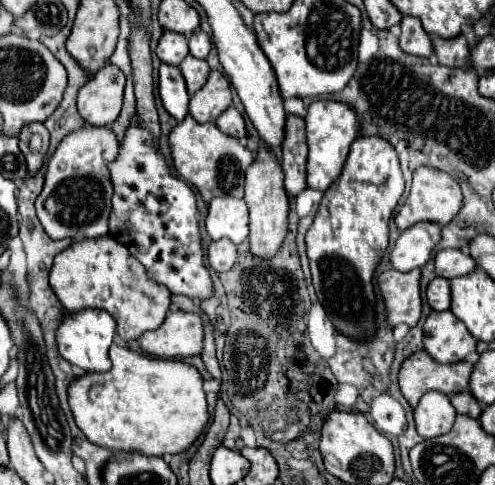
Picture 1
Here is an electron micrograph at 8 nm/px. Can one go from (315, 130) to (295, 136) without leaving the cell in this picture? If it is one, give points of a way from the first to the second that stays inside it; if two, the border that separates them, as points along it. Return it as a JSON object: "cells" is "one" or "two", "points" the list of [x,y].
{"cells":"two","points":[[304,119],[306,125],[307,143],[309,148],[307,157],[307,183],[309,187]]}

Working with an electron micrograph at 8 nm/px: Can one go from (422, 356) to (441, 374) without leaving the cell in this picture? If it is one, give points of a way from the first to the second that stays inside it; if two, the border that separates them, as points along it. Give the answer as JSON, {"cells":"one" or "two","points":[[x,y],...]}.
{"cells":"one","points":[[427,371]]}

